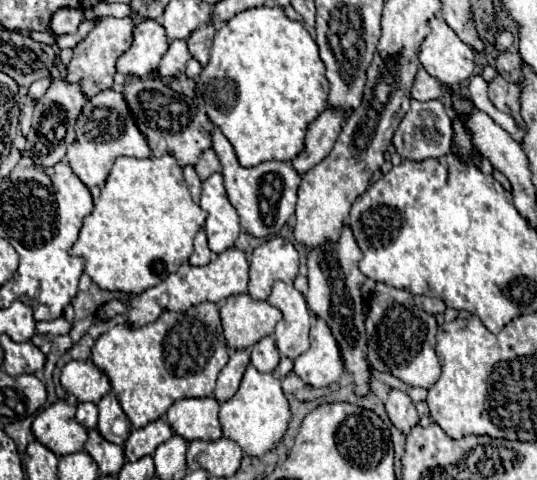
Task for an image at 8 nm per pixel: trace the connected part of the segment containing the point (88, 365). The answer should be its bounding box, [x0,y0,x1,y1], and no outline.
[60,360,110,402]

